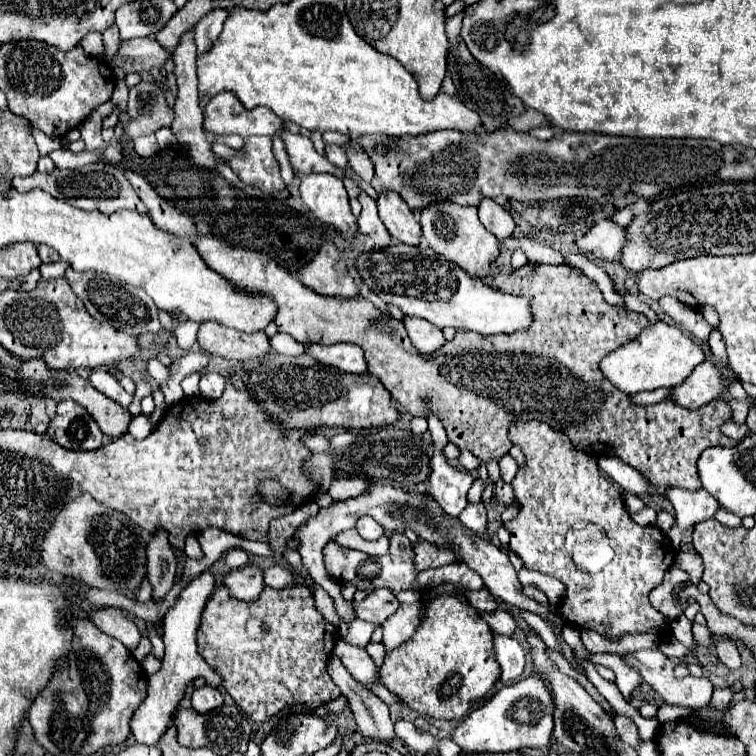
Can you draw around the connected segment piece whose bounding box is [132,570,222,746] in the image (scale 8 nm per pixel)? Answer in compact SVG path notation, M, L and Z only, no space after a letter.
M208 570L202 572L182 590L178 602L164 616L162 640L166 644L166 656L162 660L162 668L156 674L148 676L148 696L142 702L142 706L136 710L134 722L132 722L132 734L138 744L146 744L146 746L158 744L158 740L166 732L174 712L178 710L178 706L182 702L182 692L186 690L186 684L190 680L194 680L198 676L206 676L206 682L210 686L222 688L222 676L216 674L216 670L212 670L196 652L196 630L198 630L198 622L200 622L204 604L206 604L208 596L212 594L212 584L214 584L212 574Z

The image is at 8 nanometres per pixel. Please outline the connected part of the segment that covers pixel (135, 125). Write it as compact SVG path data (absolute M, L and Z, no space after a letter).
M140 82L130 88L126 114L130 116L130 122L122 124L126 138L154 134L174 120L174 110L164 104L164 90L150 82Z

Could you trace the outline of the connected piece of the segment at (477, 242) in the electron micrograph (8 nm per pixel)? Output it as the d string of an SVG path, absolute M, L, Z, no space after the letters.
M440 200L420 210L420 224L422 234L426 236L432 250L462 266L470 276L482 278L490 272L490 262L498 256L500 242L482 226L482 222L478 222L474 206L458 206L454 202Z

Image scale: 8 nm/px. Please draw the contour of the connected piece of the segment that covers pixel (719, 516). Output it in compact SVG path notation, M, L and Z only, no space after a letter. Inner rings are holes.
M720 508L720 510L714 514L714 518L716 518L720 524L732 528L738 527L742 524L741 518L732 514L732 512L728 512L728 510L724 510L724 508Z

